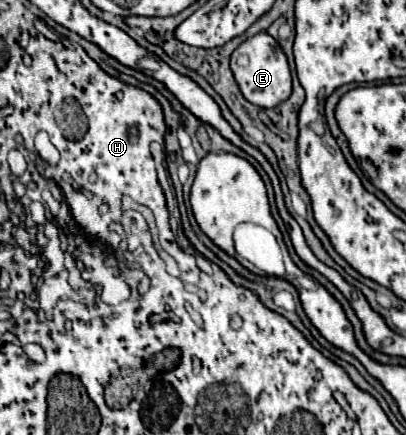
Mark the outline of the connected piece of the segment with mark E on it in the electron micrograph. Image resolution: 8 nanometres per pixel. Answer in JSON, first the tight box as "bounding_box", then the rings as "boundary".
{"bounding_box":[231,33,291,109],"boundary":[[[257,33],[255,37],[243,41],[231,53],[231,71],[243,97],[257,107],[263,109],[277,107],[291,95],[291,73],[289,73],[287,57],[277,45],[277,41],[267,33]]]}

